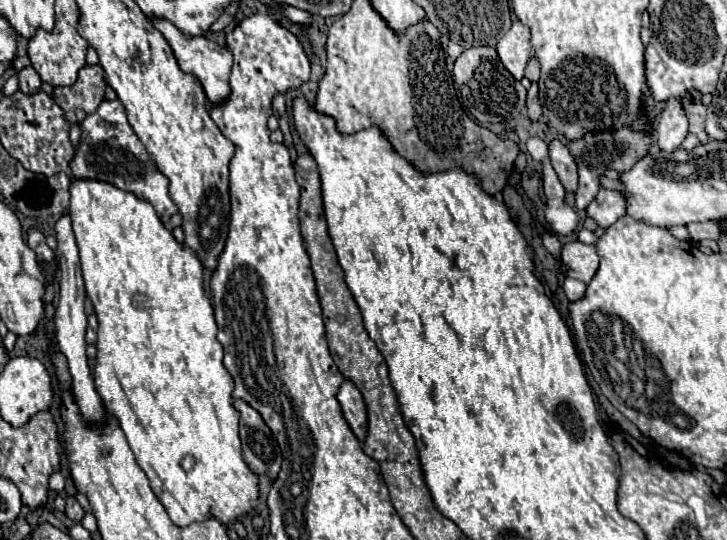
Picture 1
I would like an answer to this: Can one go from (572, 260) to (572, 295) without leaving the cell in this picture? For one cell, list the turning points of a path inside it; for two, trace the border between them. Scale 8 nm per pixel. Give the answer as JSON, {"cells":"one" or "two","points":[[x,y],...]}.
{"cells":"two","points":[[563,277],[574,278],[575,280],[580,280],[581,282],[587,284]]}

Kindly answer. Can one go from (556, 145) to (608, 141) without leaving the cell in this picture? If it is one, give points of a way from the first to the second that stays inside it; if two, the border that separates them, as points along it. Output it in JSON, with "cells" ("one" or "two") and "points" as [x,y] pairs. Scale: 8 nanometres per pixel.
{"cells":"two","points":[[567,142],[567,148],[569,148],[571,154],[575,157],[578,168],[578,185],[576,185],[576,190],[574,194]]}

